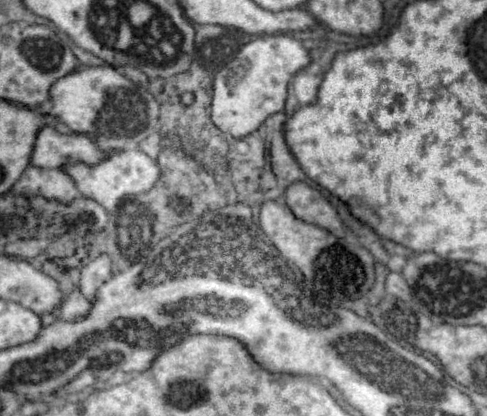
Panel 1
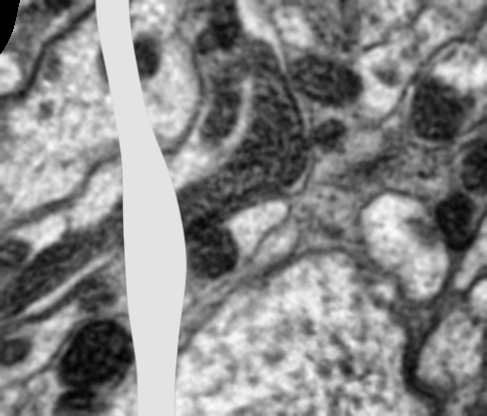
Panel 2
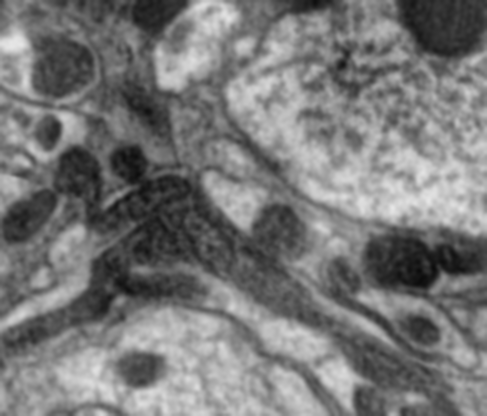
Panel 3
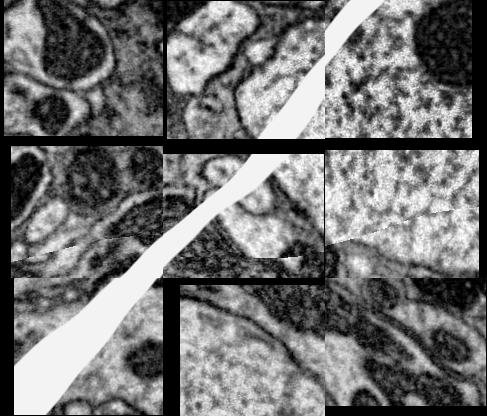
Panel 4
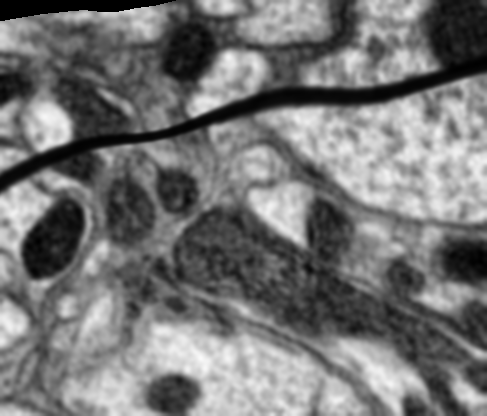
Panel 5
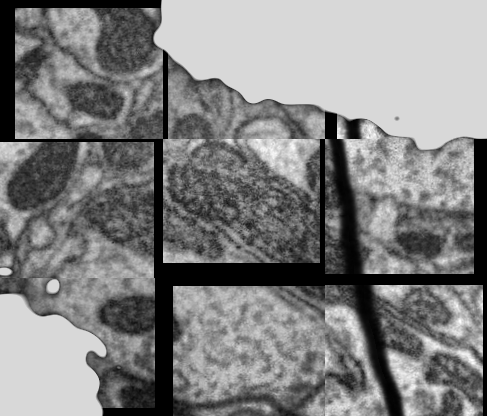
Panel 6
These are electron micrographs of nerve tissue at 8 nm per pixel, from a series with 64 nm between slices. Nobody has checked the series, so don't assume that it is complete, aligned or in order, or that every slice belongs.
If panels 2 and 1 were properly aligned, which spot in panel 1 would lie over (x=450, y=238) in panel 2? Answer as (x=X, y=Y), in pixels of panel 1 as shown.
(x=229, y=45)

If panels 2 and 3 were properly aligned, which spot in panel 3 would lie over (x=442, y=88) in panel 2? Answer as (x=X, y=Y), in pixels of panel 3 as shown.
(x=43, y=74)

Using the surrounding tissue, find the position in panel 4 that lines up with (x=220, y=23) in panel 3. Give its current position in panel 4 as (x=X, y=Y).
(x=241, y=27)

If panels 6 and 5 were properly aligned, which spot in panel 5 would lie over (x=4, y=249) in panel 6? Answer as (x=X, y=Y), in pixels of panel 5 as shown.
(x=29, y=324)

